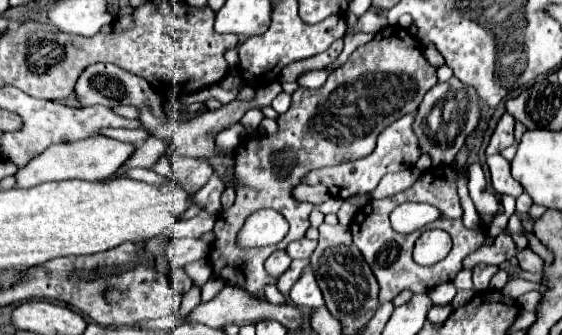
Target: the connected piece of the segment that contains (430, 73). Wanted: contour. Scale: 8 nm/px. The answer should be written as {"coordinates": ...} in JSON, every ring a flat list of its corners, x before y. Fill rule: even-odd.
{"coordinates":[[386,26,374,36,374,40,356,48,348,62,340,66,334,76,328,76,320,90,298,88,292,94,288,112,278,118,280,130,276,136,244,138,236,148,236,200,230,210,222,212,222,222,216,222,212,254,208,256,214,276,224,280,224,284,248,290,254,298,264,298,264,288,268,284,276,286,276,278,268,276,264,270,264,260,274,250,286,248,288,242,302,238,310,226,308,216,314,204,298,202,292,196,292,190,302,182,302,176,316,168,368,156,374,150,382,128,390,126,404,114,416,112,422,96,436,82,436,68,424,58,422,44,406,28],[304,134,316,136,318,140,318,148,310,154,302,152,300,140],[260,208,278,210,288,220,290,232,272,248,242,250,236,246,236,234,244,226,244,220],[228,270,232,270,232,274,228,274]]}

